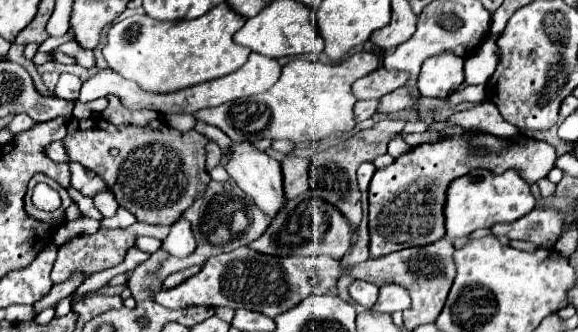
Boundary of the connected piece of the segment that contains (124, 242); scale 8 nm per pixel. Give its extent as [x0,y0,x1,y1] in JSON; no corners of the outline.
[52,223,170,283]

